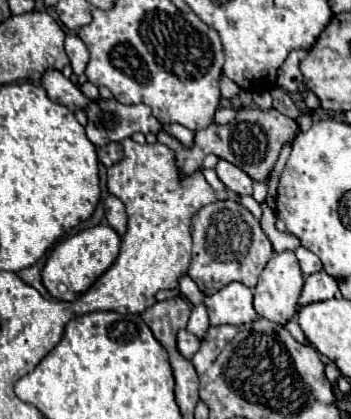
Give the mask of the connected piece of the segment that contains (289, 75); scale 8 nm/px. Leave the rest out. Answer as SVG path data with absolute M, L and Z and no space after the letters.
M292 50L288 54L288 58L284 60L284 64L280 66L280 72L278 72L278 86L288 90L288 92L296 92L300 90L302 86L302 72L298 68L300 64L300 58L304 58L306 52L304 50Z

